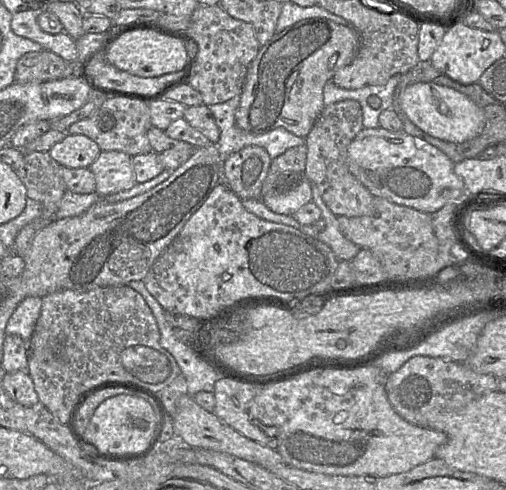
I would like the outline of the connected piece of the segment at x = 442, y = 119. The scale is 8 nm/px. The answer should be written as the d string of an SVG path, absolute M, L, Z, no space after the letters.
M419 82L407 86L398 96L398 107L425 133L452 143L463 143L478 136L485 118L479 107L466 95L446 86Z

